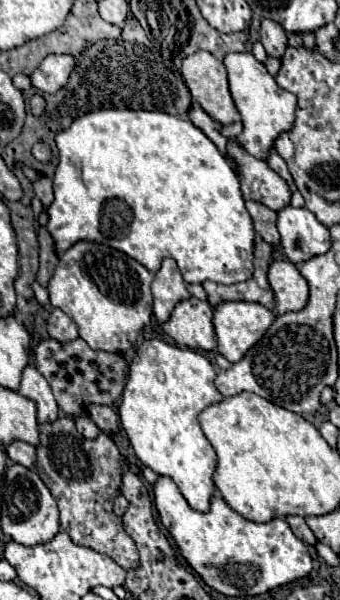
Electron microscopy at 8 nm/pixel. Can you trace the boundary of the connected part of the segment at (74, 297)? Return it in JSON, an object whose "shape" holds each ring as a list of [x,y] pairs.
{"shape":[[[79,241],[59,255],[59,263],[49,281],[47,291],[49,291],[51,305],[59,307],[77,323],[79,337],[85,339],[91,349],[123,353],[133,347],[141,329],[151,321],[151,315],[153,315],[153,299],[149,289],[151,281],[153,281],[153,273],[145,269],[141,263],[137,263],[135,259],[127,257],[125,253],[119,253],[105,245]]]}

